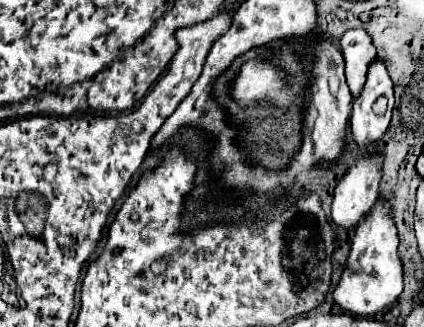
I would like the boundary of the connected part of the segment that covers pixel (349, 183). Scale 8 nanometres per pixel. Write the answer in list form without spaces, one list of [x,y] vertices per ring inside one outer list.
[[[378,154],[376,156],[368,156],[368,158],[360,158],[348,170],[348,174],[338,182],[338,186],[334,190],[334,202],[332,202],[332,220],[334,220],[336,226],[340,226],[344,230],[354,230],[358,226],[358,222],[366,214],[370,214],[370,208],[378,200],[380,162],[382,162],[382,156],[378,156]]]

